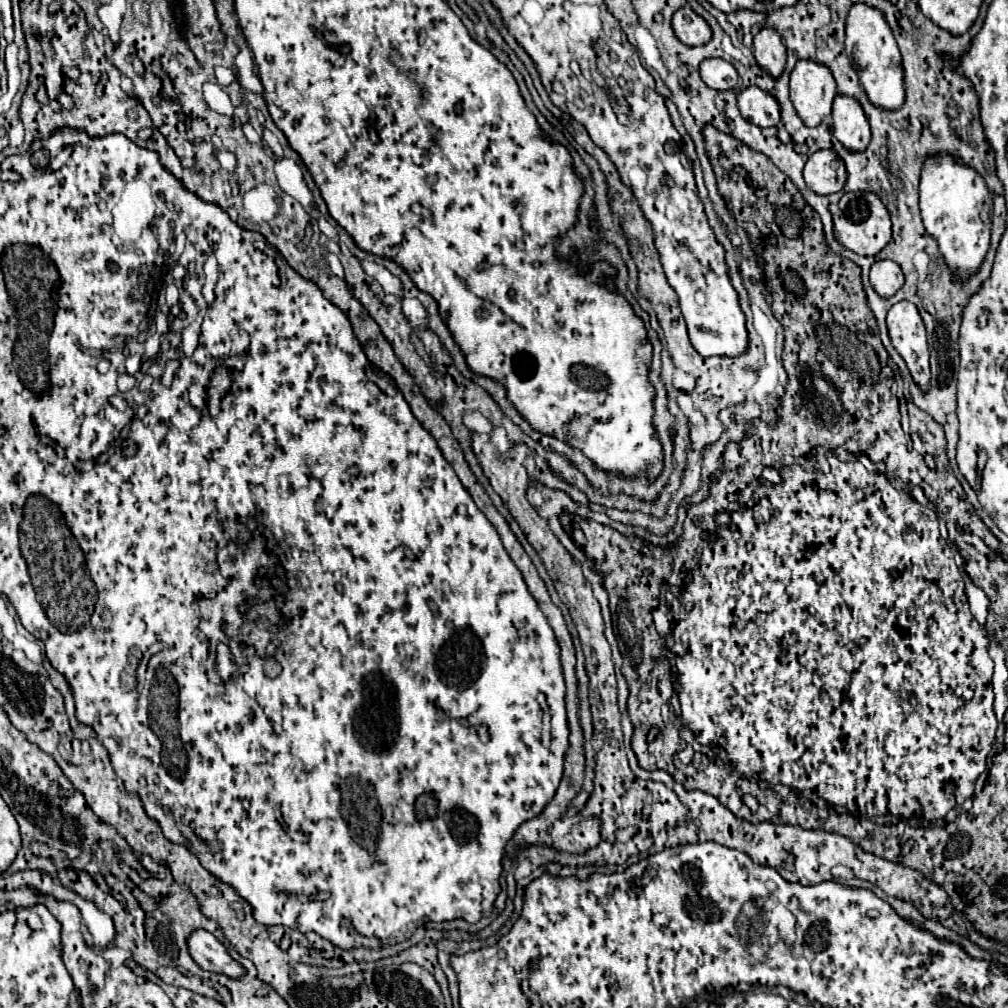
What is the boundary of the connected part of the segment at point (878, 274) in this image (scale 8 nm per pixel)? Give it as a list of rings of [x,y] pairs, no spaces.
[[[880,260],[880,262],[874,262],[870,268],[870,284],[878,296],[890,298],[902,288],[904,274],[896,262]]]

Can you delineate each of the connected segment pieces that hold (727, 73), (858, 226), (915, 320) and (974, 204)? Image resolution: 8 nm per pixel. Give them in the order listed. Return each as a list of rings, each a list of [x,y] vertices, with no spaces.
[[[708,58],[700,64],[700,78],[708,88],[730,90],[738,82],[738,72],[722,58]]]
[[[846,192],[838,202],[838,212],[832,216],[836,240],[860,256],[876,256],[892,238],[890,214],[880,198],[872,192]]]
[[[898,302],[888,310],[886,324],[890,340],[898,350],[898,354],[904,358],[914,382],[926,388],[926,384],[930,382],[930,364],[928,364],[930,352],[925,326],[918,308],[912,302]]]
[[[932,156],[926,158],[926,166],[922,170],[920,180],[920,210],[926,232],[938,242],[940,252],[944,256],[946,266],[952,270],[954,280],[964,280],[972,274],[976,274],[986,258],[986,252],[990,248],[990,214],[992,214],[992,198],[988,194],[988,188],[982,180],[982,176],[956,162],[952,156]]]

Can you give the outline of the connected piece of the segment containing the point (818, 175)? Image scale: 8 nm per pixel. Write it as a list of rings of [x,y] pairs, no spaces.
[[[832,150],[814,152],[804,166],[806,186],[820,196],[840,192],[846,184],[846,176],[842,160]]]

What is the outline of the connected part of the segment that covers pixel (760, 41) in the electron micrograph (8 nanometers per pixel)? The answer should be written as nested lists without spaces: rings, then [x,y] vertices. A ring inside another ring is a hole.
[[[764,28],[754,36],[754,58],[756,64],[772,78],[778,78],[784,72],[786,48],[776,30]]]

